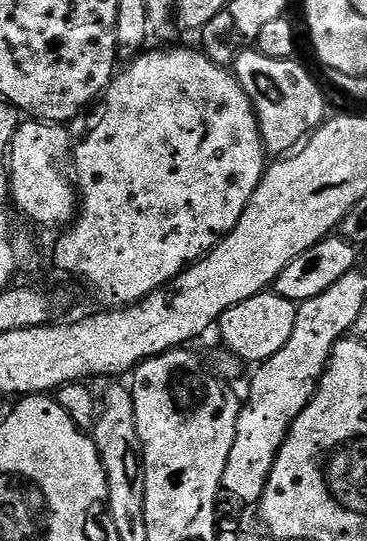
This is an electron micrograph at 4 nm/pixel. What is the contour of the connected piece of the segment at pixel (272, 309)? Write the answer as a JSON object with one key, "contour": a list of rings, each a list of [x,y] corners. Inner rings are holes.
{"contour":[[[265,292],[258,296],[250,296],[250,300],[242,300],[242,304],[234,304],[220,317],[218,331],[223,349],[233,354],[241,363],[259,364],[270,356],[282,352],[286,340],[290,340],[290,332],[294,332],[294,316],[297,303],[278,296],[275,292]]]}

